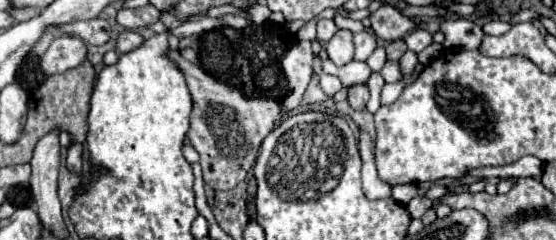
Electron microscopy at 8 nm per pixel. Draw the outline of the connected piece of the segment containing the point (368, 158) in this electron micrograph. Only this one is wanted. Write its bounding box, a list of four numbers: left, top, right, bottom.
[359,132,391,200]

